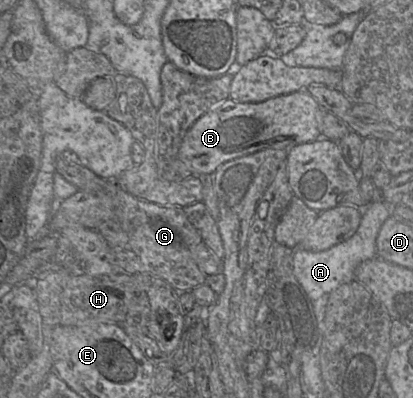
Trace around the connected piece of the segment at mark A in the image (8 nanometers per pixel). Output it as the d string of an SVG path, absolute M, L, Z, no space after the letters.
M377 199L377 200L374 200L372 201L370 204L367 205L366 208L363 209L363 215L362 215L362 219L361 219L361 222L360 222L360 225L358 227L358 230L356 231L356 233L351 237L349 238L348 240L340 243L340 244L337 244L327 250L324 250L324 251L318 251L318 252L314 252L314 251L308 251L308 250L305 250L301 247L296 247L294 249L294 252L293 252L293 259L292 259L292 268L293 268L293 273L296 277L296 279L299 281L299 283L302 285L302 287L304 288L305 292L307 293L311 303L312 303L312 306L314 308L314 312L315 312L315 316L316 316L316 319L317 319L317 324L318 324L318 338L317 338L317 342L319 340L319 335L321 336L324 336L325 334L325 312L326 312L326 306L327 306L327 302L328 302L328 299L329 299L329 296L330 294L332 293L332 291L334 291L336 288L338 288L339 286L341 286L342 284L344 283L348 283L350 281L352 281L354 278L355 278L355 270L356 268L364 261L367 261L367 260L370 260L370 259L373 259L376 257L377 255L377 247L376 247L376 240L377 240L377 236L379 234L379 231L383 225L383 223L387 220L387 218L389 216L392 215L392 207L390 205L388 205L385 201L381 200L381 199Z

